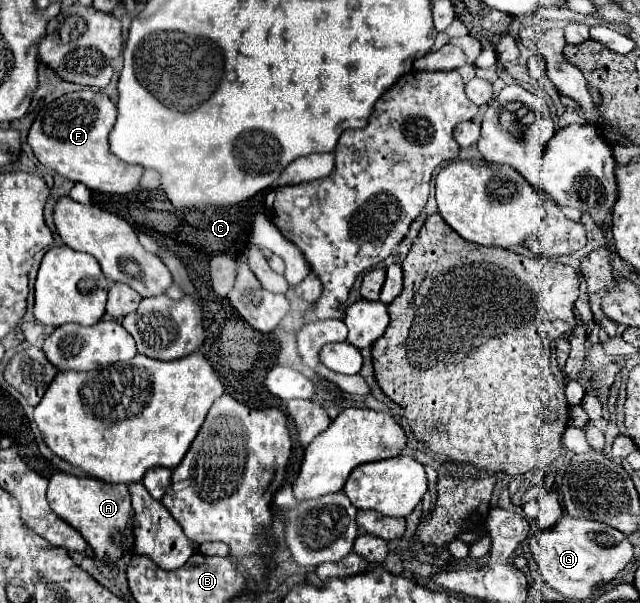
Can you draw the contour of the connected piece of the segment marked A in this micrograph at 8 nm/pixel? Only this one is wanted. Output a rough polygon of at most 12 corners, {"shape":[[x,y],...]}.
{"shape":[[57,472],[47,502],[103,562],[133,544],[125,484]]}

